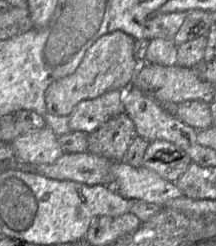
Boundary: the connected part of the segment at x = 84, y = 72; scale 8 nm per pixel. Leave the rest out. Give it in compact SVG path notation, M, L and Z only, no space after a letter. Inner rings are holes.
M116 30L101 36L86 52L74 73L53 81L45 91L47 113L69 116L75 106L84 100L97 98L111 90L127 90L133 85L140 63L134 57L135 39Z

